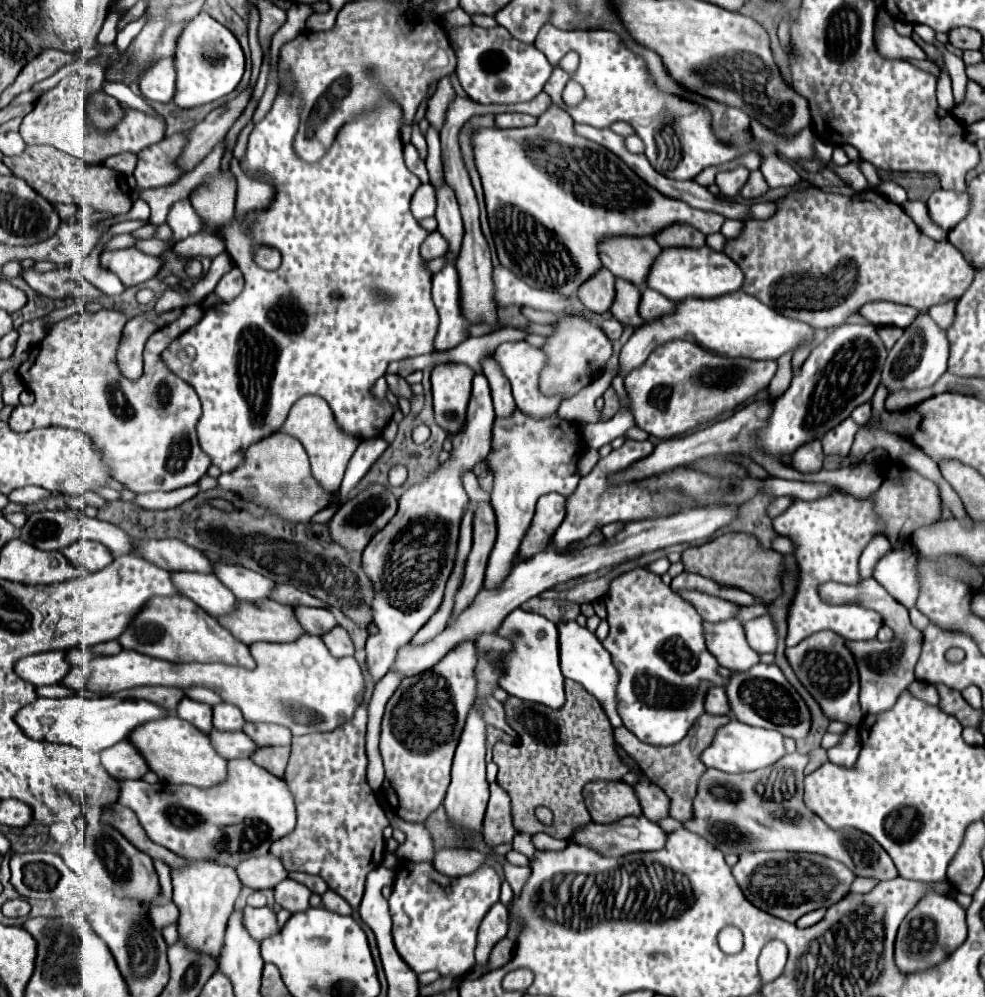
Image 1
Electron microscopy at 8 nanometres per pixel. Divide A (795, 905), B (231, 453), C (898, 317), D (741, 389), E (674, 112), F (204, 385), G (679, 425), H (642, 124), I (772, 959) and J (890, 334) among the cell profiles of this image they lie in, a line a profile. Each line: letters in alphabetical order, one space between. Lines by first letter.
A
B F
C
D G
E H
I
J

